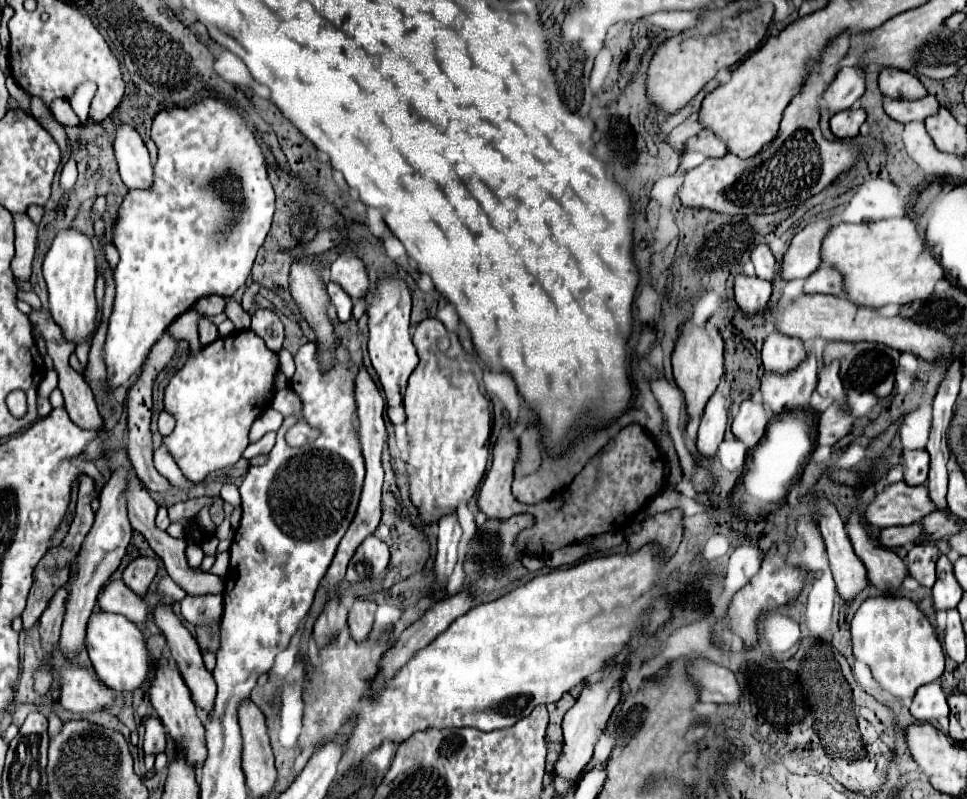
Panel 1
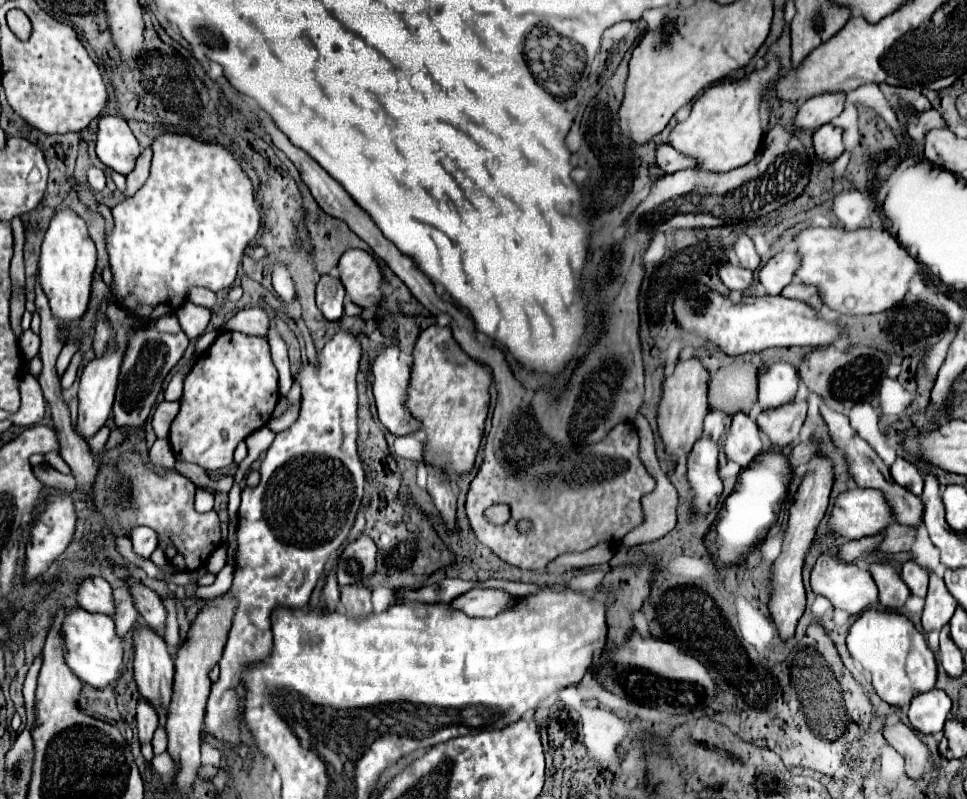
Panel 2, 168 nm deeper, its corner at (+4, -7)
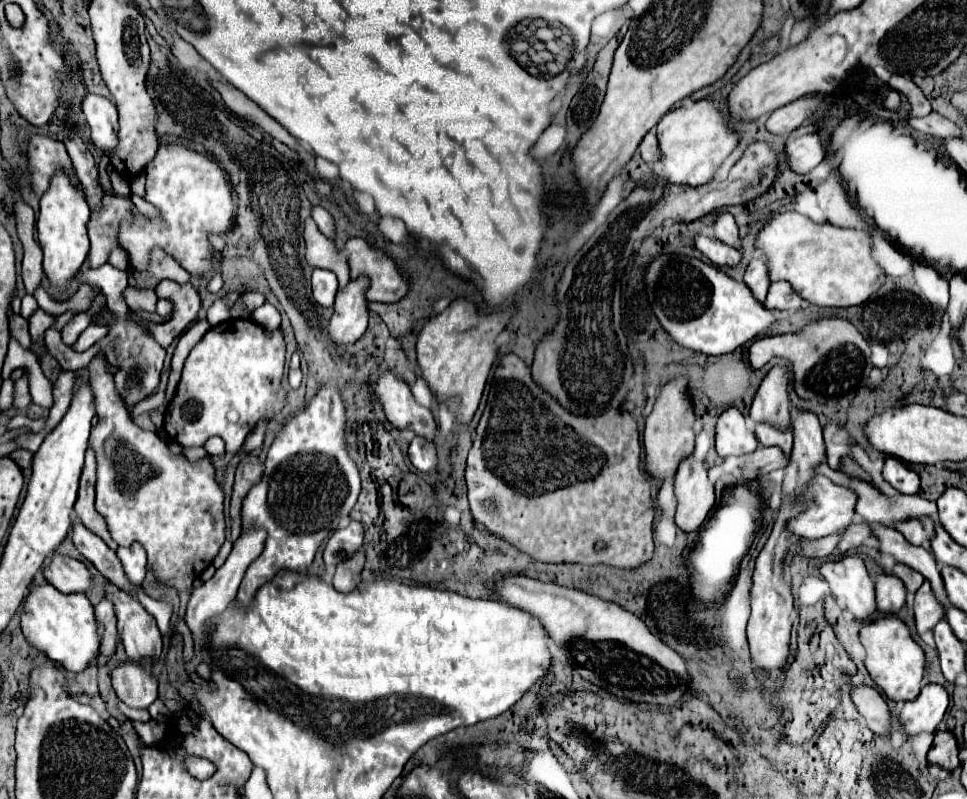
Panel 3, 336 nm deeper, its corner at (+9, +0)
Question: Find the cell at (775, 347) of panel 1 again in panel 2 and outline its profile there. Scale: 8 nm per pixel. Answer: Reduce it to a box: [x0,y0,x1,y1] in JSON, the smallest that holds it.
[758,362,798,408]

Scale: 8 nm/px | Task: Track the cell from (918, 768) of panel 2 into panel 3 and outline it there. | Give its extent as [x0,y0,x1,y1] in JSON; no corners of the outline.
[851,685,891,735]

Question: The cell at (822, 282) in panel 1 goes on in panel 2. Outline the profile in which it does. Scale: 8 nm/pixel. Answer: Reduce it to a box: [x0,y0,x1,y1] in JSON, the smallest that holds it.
[782,282,822,310]

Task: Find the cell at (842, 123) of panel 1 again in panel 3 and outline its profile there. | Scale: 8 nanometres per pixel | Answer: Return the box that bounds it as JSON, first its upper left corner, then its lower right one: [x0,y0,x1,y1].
[785,123,827,173]

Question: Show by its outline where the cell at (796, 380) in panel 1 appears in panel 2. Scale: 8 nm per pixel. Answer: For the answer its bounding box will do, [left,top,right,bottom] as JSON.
[758,402,806,448]

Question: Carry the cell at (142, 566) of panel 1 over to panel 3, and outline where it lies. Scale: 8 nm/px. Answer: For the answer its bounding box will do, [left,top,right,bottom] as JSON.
[95,599,117,655]

